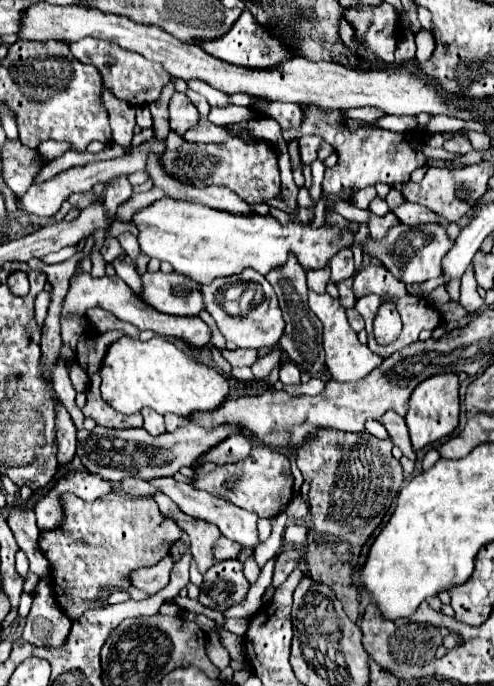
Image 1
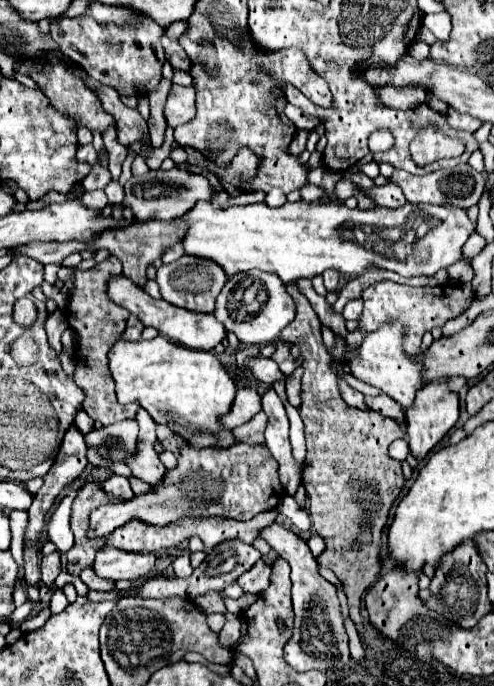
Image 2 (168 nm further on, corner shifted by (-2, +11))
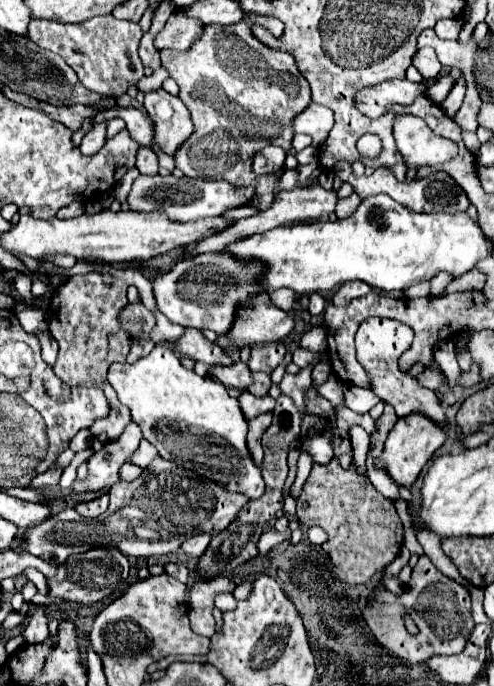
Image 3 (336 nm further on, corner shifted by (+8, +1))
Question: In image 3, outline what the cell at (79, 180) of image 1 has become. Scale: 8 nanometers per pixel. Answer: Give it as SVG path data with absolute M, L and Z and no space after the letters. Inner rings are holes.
M107 121L95 123L93 129L83 137L83 143L79 145L81 153L83 155L95 155L105 143L105 133L107 133Z

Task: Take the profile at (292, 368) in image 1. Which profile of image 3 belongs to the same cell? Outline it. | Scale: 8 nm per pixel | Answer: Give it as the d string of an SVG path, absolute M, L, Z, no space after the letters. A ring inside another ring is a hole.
M277 343L269 345L253 345L251 347L251 359L249 359L249 369L251 371L265 371L267 375L273 373L273 369L283 361L285 357L285 347Z

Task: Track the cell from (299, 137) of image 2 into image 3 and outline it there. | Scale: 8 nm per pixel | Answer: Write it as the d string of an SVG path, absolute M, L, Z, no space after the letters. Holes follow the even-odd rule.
M265 147L253 157L253 173L255 175L269 175L283 169L285 151L281 147Z

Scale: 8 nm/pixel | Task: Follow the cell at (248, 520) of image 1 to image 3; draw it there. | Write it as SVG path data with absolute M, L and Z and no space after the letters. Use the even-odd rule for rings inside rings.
M129 423L129 427L125 427L123 435L119 437L119 441L107 443L87 461L89 473L83 481L73 481L71 493L81 495L87 491L101 491L117 483L121 465L135 453L139 441L141 441L141 429L135 423Z

